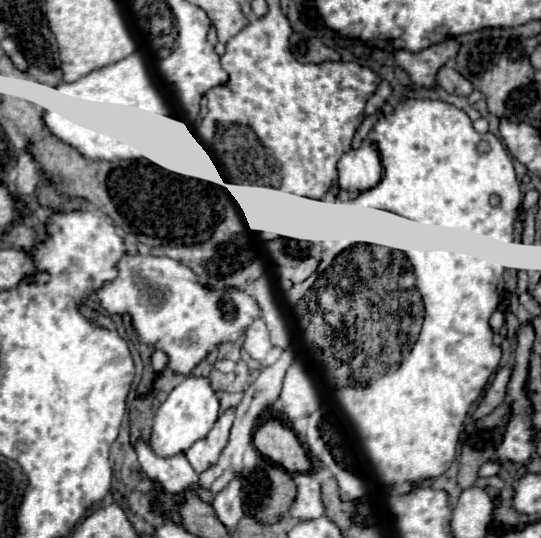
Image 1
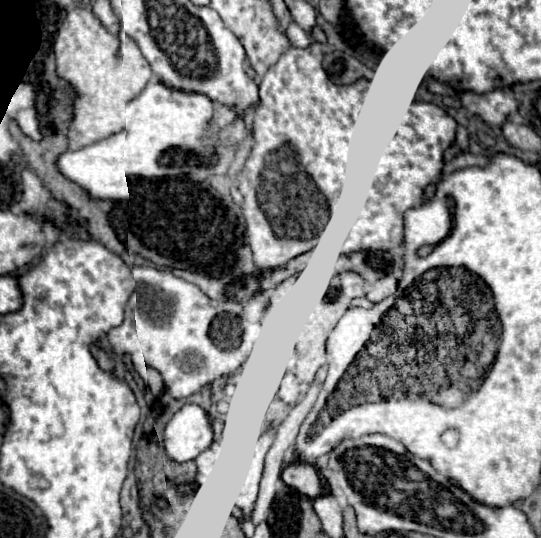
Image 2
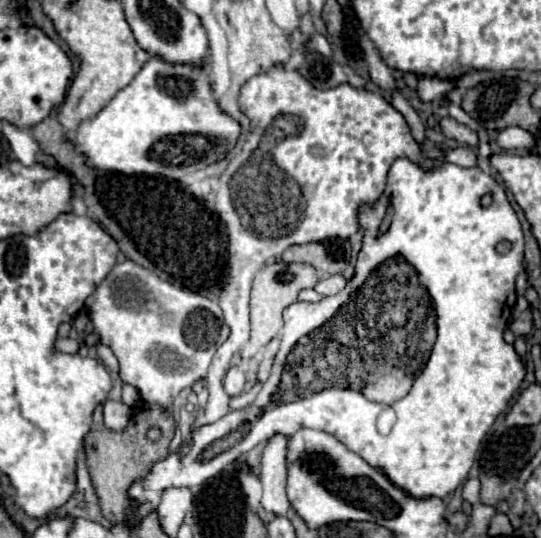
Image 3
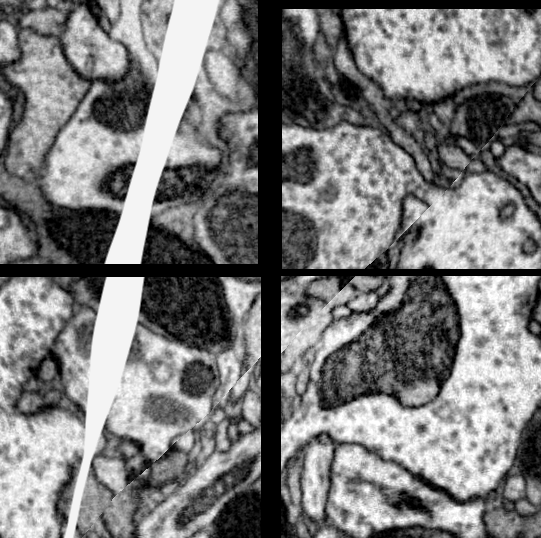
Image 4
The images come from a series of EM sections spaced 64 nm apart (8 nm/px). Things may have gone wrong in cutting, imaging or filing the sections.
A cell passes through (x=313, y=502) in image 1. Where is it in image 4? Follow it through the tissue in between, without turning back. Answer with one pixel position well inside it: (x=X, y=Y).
(x=315, y=485)

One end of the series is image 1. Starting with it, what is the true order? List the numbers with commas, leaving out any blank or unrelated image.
1, 2, 3, 4

